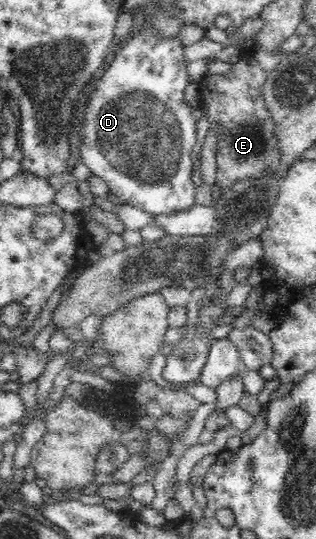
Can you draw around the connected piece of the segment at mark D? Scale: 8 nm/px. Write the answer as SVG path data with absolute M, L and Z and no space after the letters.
M145 21L143 28L119 52L110 56L109 68L96 80L95 90L85 103L84 120L77 126L81 162L107 184L111 194L119 197L123 205L151 215L183 212L196 205L191 154L197 142L198 118L197 111L185 101L185 88L190 82L187 64L181 40L164 38L151 21Z

